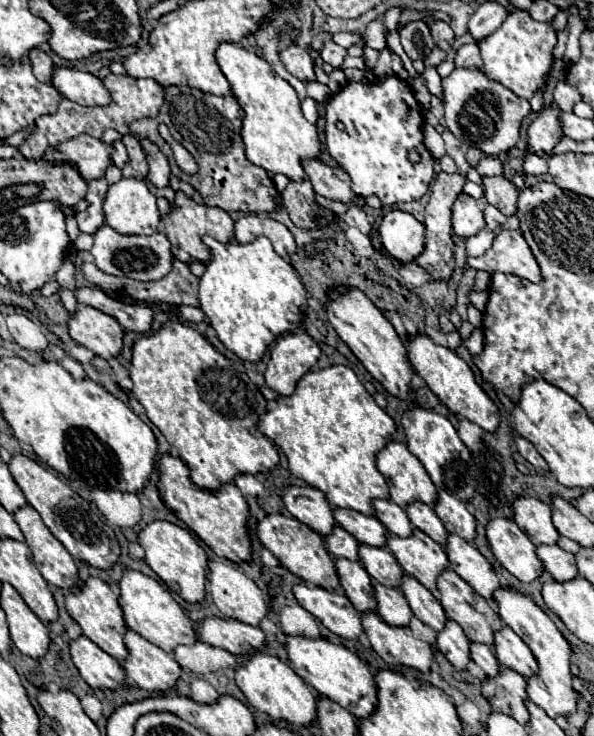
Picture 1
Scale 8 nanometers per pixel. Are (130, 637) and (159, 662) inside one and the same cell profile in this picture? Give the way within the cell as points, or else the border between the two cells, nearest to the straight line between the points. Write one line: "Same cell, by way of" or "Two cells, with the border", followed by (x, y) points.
Same cell, by way of (151, 663)

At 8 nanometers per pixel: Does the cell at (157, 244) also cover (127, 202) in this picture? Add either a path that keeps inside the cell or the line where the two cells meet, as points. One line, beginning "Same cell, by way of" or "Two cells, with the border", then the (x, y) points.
Two cells, with the border (104, 224), (116, 230), (119, 234), (124, 235), (151, 235), (160, 231)

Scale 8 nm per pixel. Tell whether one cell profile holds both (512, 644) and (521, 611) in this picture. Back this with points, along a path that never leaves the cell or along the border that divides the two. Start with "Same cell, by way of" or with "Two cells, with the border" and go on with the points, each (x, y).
Two cells, with the border (504, 625), (513, 629), (513, 632), (529, 646), (537, 659), (539, 671), (527, 679)

